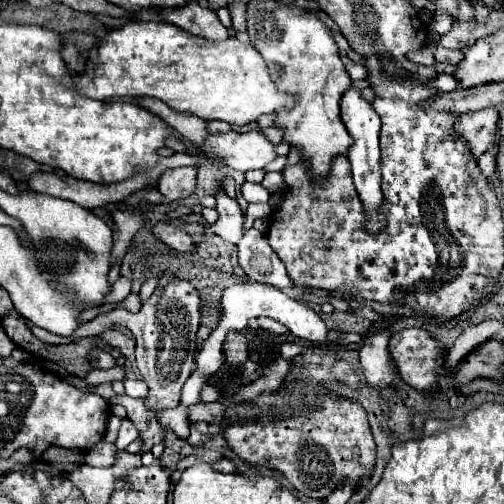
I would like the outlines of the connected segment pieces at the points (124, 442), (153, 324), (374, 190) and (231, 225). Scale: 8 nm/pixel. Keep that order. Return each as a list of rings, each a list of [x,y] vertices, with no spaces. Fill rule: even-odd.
[[[124,418],[122,420],[122,426],[120,426],[120,434],[118,434],[118,440],[116,440],[116,448],[118,450],[124,450],[130,442],[134,442],[138,438],[138,430],[136,430],[136,426],[128,420],[128,418]]]
[[[172,280],[166,288],[156,288],[154,294],[142,304],[140,312],[132,314],[124,308],[110,310],[82,324],[80,330],[74,332],[70,338],[50,334],[34,326],[32,322],[28,322],[28,326],[32,328],[36,338],[46,340],[48,344],[70,344],[86,336],[102,334],[106,328],[110,328],[110,322],[118,322],[120,326],[128,328],[136,338],[136,366],[140,370],[142,380],[148,386],[148,396],[143,398],[146,407],[157,412],[177,407],[180,403],[182,386],[192,374],[192,368],[196,362],[196,332],[200,324],[200,298],[198,298],[198,292],[192,288],[192,284],[188,280]]]
[[[350,88],[344,98],[342,98],[342,122],[348,128],[350,136],[354,138],[354,146],[350,148],[348,160],[352,164],[352,178],[354,178],[354,186],[356,192],[360,196],[360,202],[364,204],[364,212],[368,216],[364,230],[370,234],[378,234],[382,232],[382,228],[386,228],[386,218],[382,214],[382,202],[384,202],[384,194],[380,190],[380,146],[378,146],[378,132],[380,132],[380,118],[374,112],[374,108],[370,106],[370,102],[366,102],[360,96],[360,90]]]
[[[218,190],[216,192],[216,210],[218,210],[218,220],[214,224],[214,234],[236,244],[242,238],[242,224],[244,224],[244,214],[242,214],[238,202],[228,198],[224,194],[224,190]]]

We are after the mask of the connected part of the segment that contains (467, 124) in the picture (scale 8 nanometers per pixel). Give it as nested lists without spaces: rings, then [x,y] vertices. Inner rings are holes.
[[[484,108],[478,112],[466,112],[460,114],[454,122],[454,132],[464,138],[470,146],[470,152],[474,158],[490,150],[490,146],[496,140],[496,122],[498,122],[498,110],[496,108]]]

